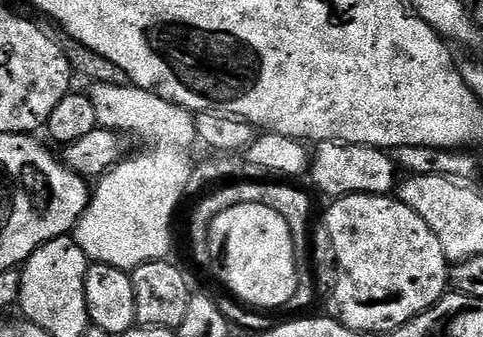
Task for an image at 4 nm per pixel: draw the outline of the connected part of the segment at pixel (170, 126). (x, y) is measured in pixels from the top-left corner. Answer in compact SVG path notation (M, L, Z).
M98 84L95 87L95 90L89 91L89 96L92 104L96 104L99 127L116 130L126 136L135 134L136 137L143 138L147 146L146 150L140 151L139 154L131 153L123 158L119 166L107 170L97 179L88 208L78 225L74 227L72 237L78 241L91 263L112 264L112 268L133 272L140 264L157 262L169 255L166 253L170 250L170 225L174 222L178 201L187 193L186 185L192 169L190 149L196 146L194 114L176 105L175 102L164 100L158 94L142 90L133 84L125 86Z

